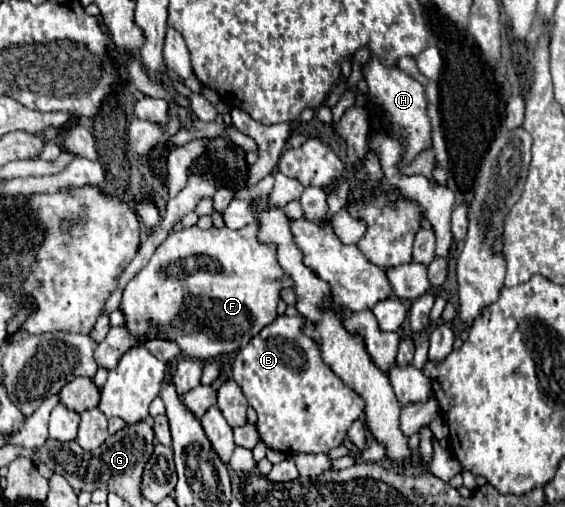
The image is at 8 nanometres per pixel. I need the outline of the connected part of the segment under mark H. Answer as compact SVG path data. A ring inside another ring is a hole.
M371 56L371 60L365 64L363 76L365 76L365 82L369 86L369 98L375 102L375 106L379 106L383 110L385 120L389 122L391 134L395 138L401 138L401 134L405 134L407 154L401 160L401 164L409 164L419 152L429 148L431 142L433 142L431 140L431 122L429 122L429 116L427 116L425 88L417 80L407 76L403 70L385 68L375 56Z

